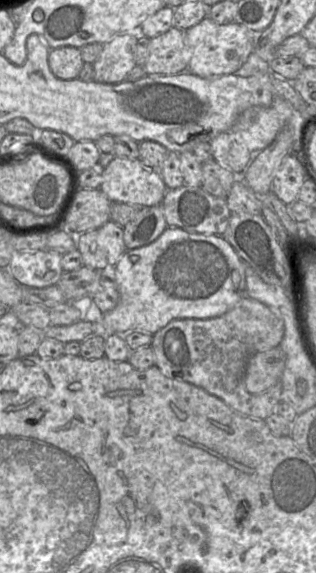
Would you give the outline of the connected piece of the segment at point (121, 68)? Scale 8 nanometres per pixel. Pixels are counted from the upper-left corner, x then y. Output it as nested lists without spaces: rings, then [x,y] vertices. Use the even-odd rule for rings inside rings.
[[[124,33],[104,43],[99,57],[93,63],[93,80],[106,84],[125,81],[129,72],[136,66],[136,42],[135,36]]]

